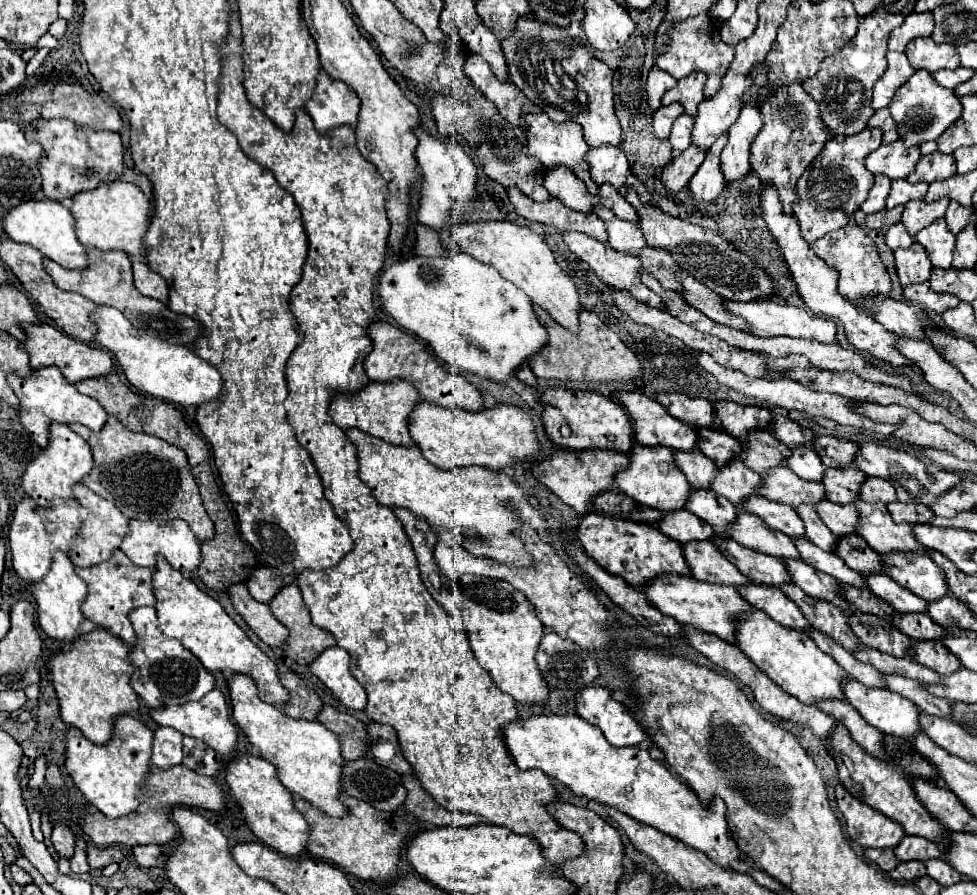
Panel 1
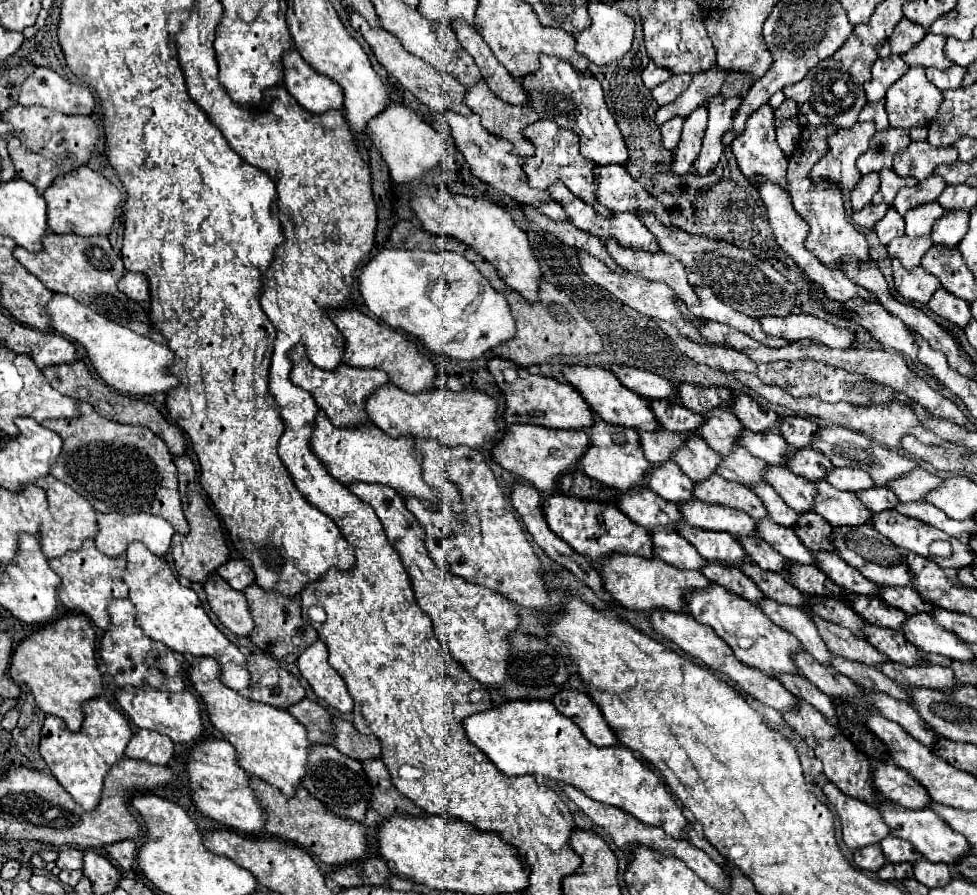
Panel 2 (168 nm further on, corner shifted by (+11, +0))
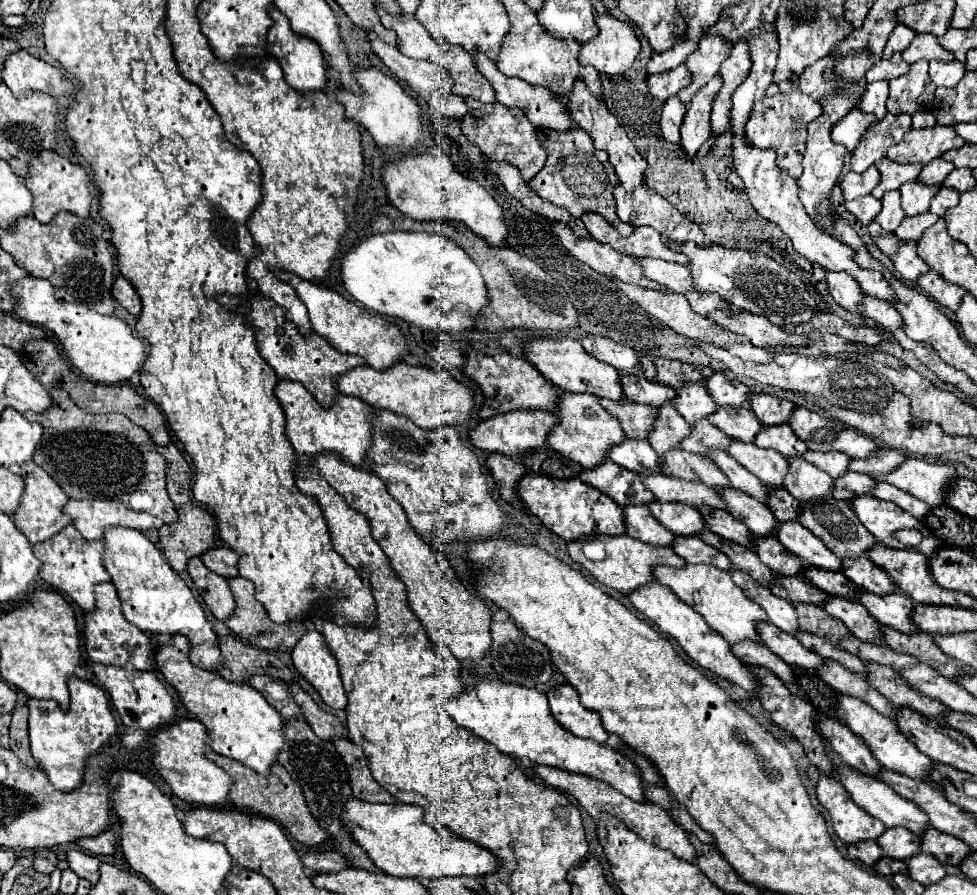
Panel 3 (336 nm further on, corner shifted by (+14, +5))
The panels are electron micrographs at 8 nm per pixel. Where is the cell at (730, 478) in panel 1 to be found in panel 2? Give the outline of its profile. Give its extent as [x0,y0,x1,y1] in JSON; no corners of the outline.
[672,435,722,483]

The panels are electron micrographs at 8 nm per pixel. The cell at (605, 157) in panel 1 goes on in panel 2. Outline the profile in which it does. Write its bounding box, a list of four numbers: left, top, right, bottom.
[596,165,676,229]

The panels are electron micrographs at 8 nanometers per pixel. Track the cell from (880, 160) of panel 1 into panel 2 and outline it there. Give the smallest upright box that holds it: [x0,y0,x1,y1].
[856,127,910,175]

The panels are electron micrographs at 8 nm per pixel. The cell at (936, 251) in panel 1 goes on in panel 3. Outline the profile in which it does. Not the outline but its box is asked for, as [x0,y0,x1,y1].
[901,178,939,216]

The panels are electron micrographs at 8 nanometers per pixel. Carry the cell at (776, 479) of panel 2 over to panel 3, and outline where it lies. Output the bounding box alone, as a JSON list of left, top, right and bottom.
[727,438,789,486]

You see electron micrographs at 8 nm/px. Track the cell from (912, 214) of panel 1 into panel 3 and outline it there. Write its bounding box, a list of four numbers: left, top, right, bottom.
[919,158,955,186]

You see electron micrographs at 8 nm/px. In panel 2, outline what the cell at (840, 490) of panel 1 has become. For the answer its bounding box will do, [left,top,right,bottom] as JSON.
[788,447,834,481]

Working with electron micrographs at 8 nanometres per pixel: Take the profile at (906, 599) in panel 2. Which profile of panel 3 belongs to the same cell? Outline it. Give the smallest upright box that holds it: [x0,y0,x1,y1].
[841,556,895,596]

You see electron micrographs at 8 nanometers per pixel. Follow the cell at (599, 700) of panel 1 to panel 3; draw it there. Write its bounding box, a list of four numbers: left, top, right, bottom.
[547,684,609,744]

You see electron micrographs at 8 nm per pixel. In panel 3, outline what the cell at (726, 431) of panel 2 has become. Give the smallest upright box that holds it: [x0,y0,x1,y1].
[673,384,717,424]

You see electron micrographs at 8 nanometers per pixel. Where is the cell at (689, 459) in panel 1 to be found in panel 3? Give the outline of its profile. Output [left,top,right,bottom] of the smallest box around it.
[601,400,657,438]

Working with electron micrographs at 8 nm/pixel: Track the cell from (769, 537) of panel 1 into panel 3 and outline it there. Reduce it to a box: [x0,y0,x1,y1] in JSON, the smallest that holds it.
[641,472,725,508]

